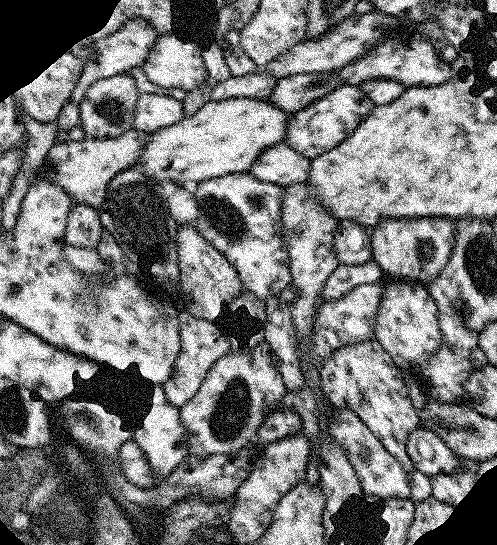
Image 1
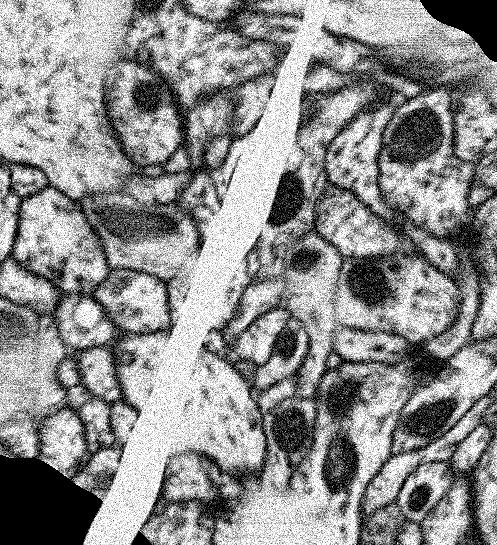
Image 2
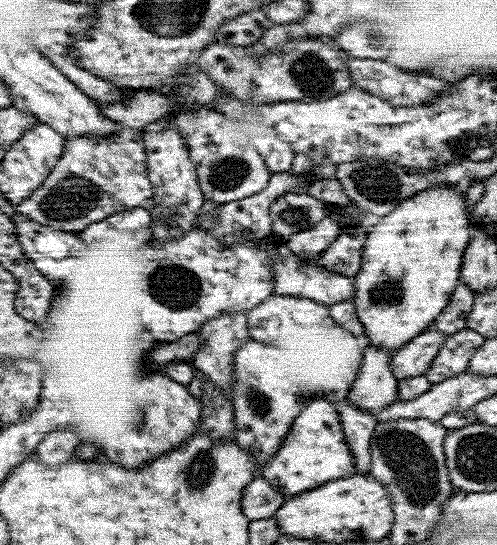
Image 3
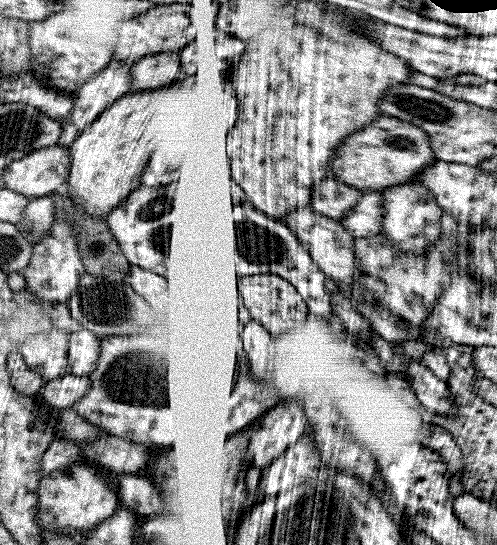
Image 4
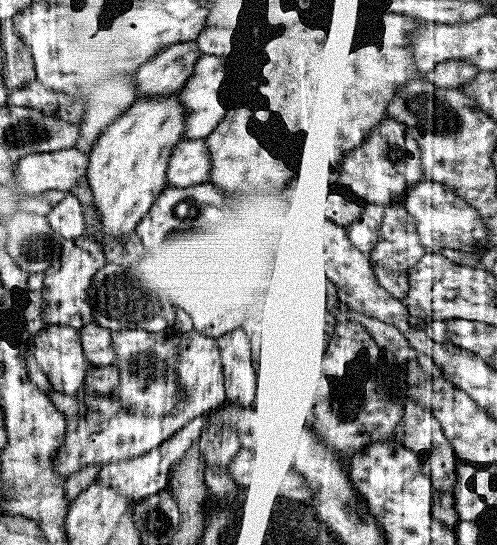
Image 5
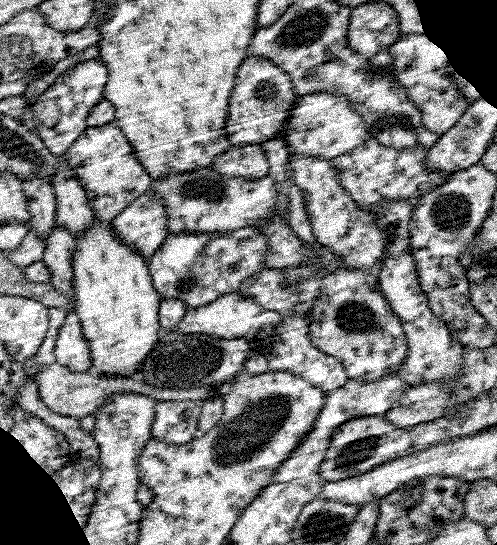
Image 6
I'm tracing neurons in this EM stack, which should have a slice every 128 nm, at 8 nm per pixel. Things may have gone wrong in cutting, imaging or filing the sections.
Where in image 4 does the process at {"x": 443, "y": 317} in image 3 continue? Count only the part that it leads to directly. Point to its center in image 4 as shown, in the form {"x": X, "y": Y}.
{"x": 38, "y": 219}

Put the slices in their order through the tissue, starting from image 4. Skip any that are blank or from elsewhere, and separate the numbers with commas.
4, 5, 1, 6, 2, 3

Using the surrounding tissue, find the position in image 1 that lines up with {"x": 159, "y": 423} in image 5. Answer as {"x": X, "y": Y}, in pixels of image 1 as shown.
{"x": 80, "y": 338}

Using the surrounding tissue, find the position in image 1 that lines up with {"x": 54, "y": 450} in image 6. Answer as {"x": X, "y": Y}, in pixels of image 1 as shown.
{"x": 37, "y": 105}

